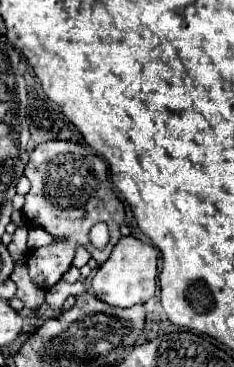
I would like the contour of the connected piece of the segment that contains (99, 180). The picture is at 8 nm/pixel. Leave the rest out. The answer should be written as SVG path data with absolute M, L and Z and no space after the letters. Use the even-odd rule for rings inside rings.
M53 140L39 144L29 154L25 176L31 182L31 190L25 194L23 206L25 220L31 226L41 226L53 236L53 242L49 246L41 246L29 252L27 266L31 280L41 288L51 288L53 284L57 284L69 270L77 246L85 246L91 256L99 264L103 264L121 238L119 226L125 218L125 208L109 182L107 164L81 144L69 140ZM97 222L105 222L109 228L109 244L105 248L95 248L89 240L89 230Z

